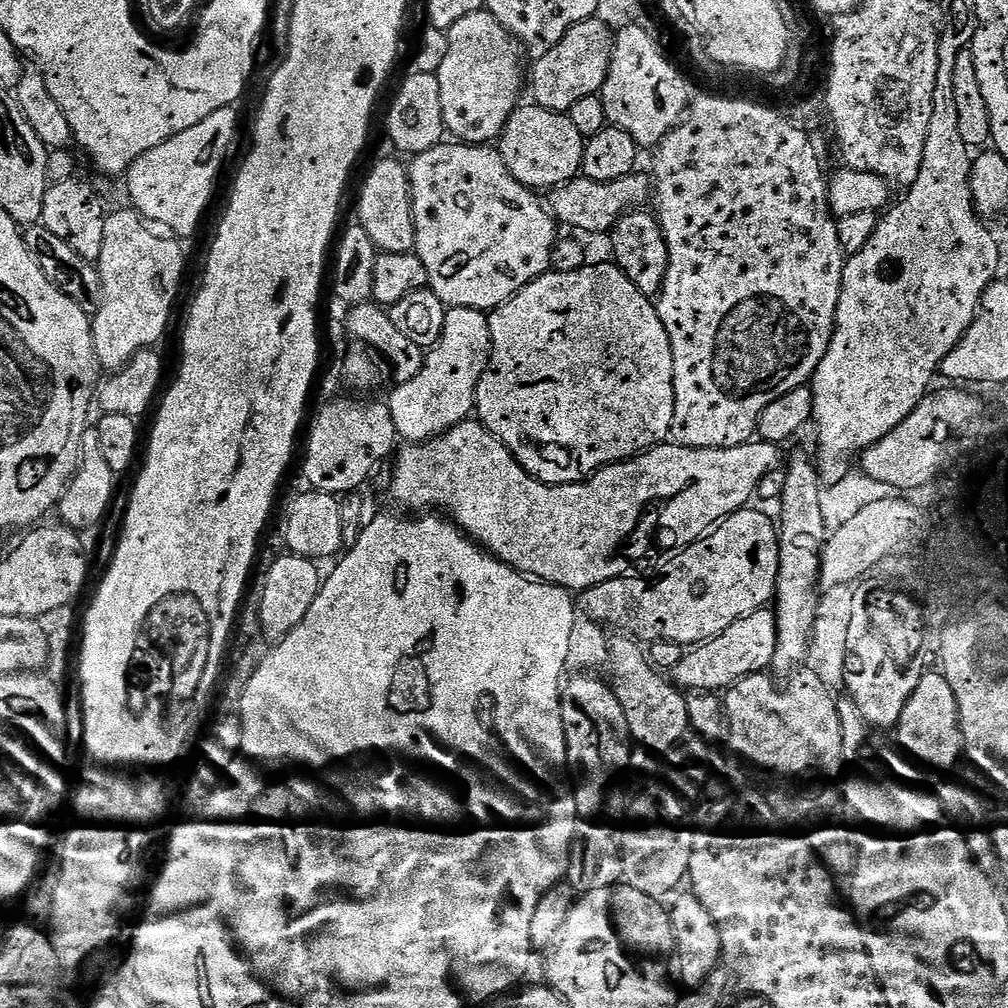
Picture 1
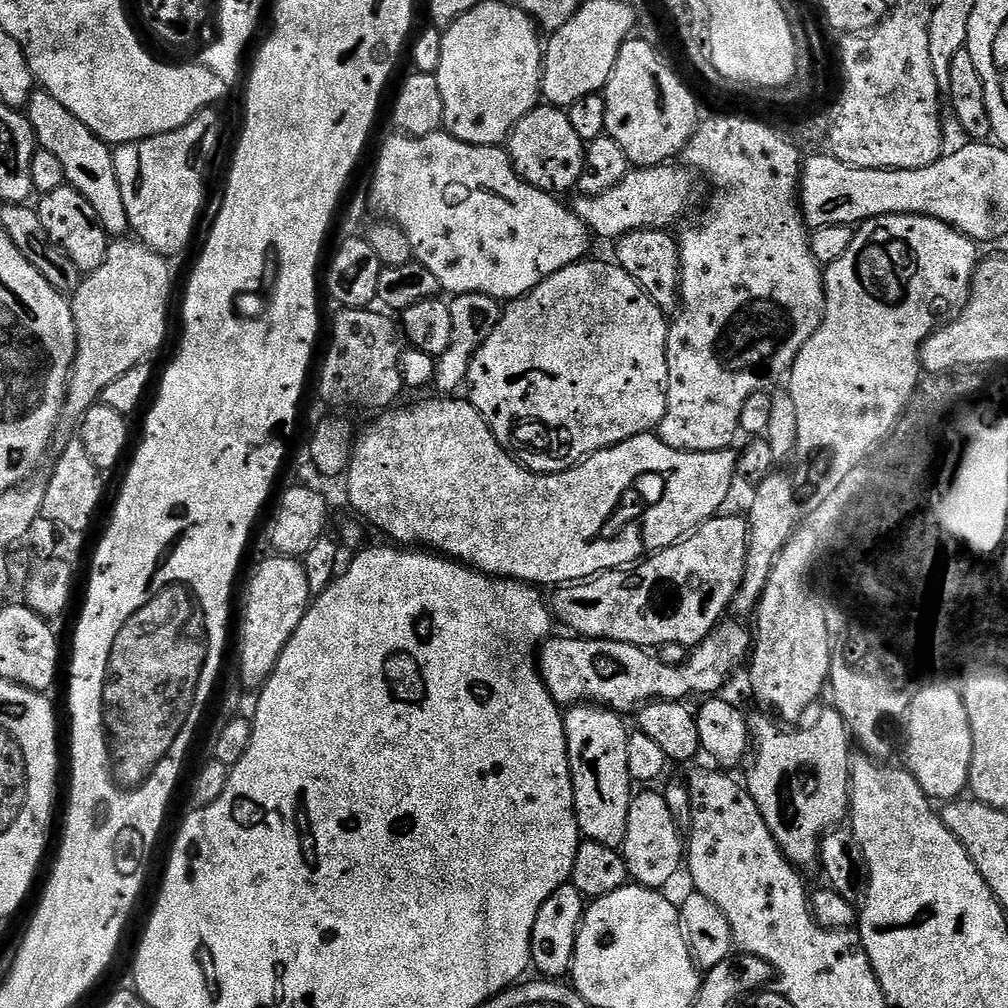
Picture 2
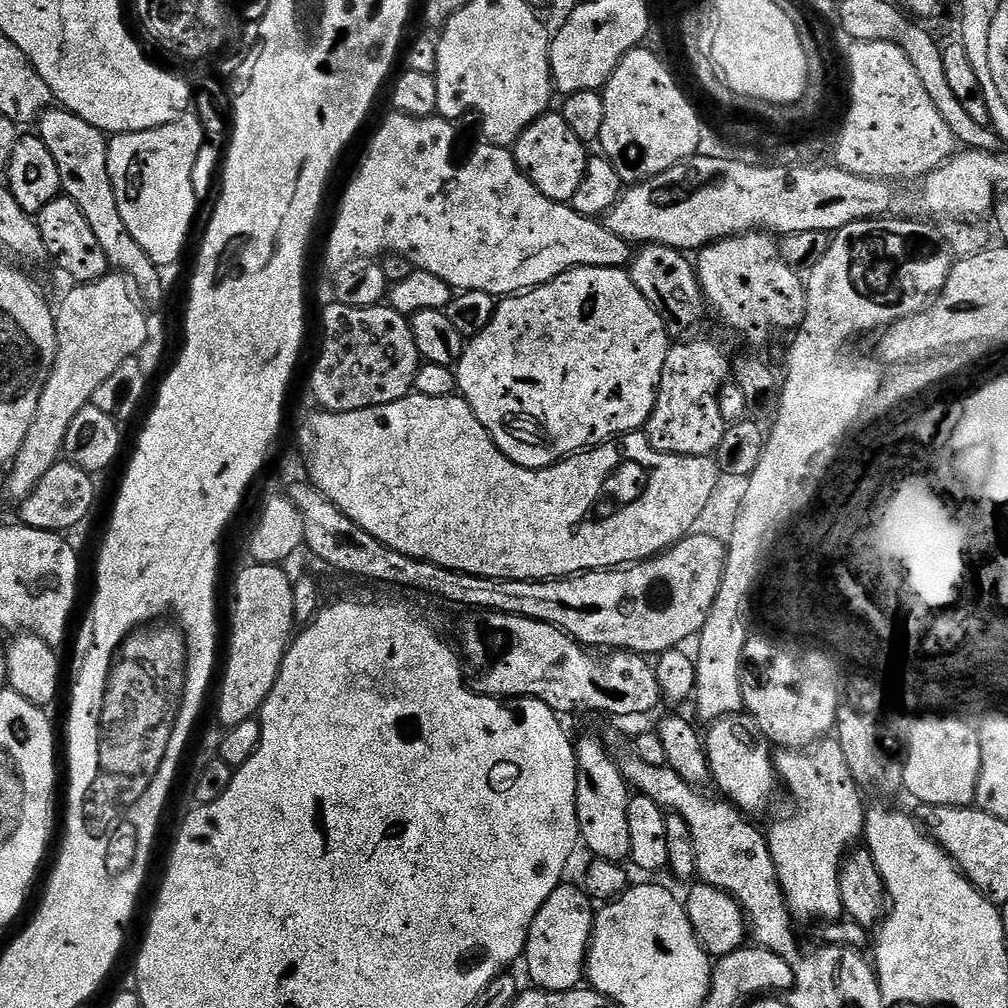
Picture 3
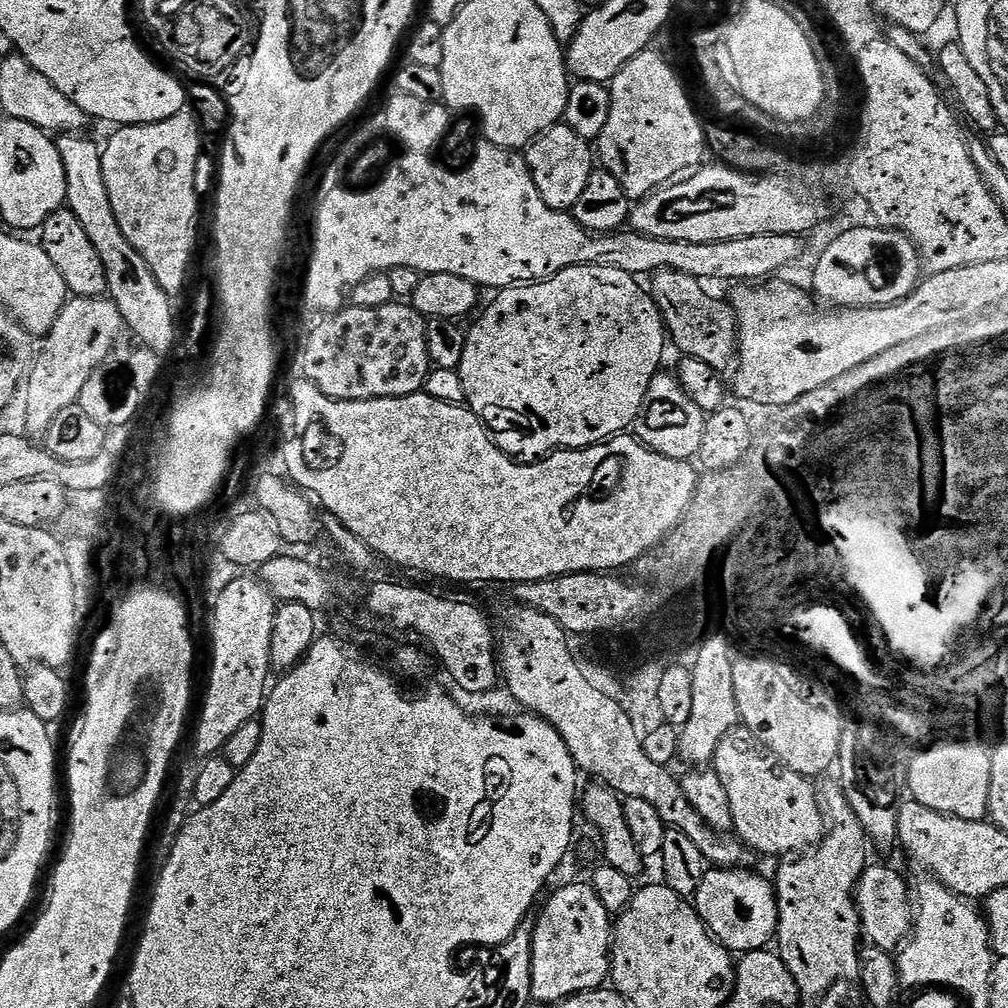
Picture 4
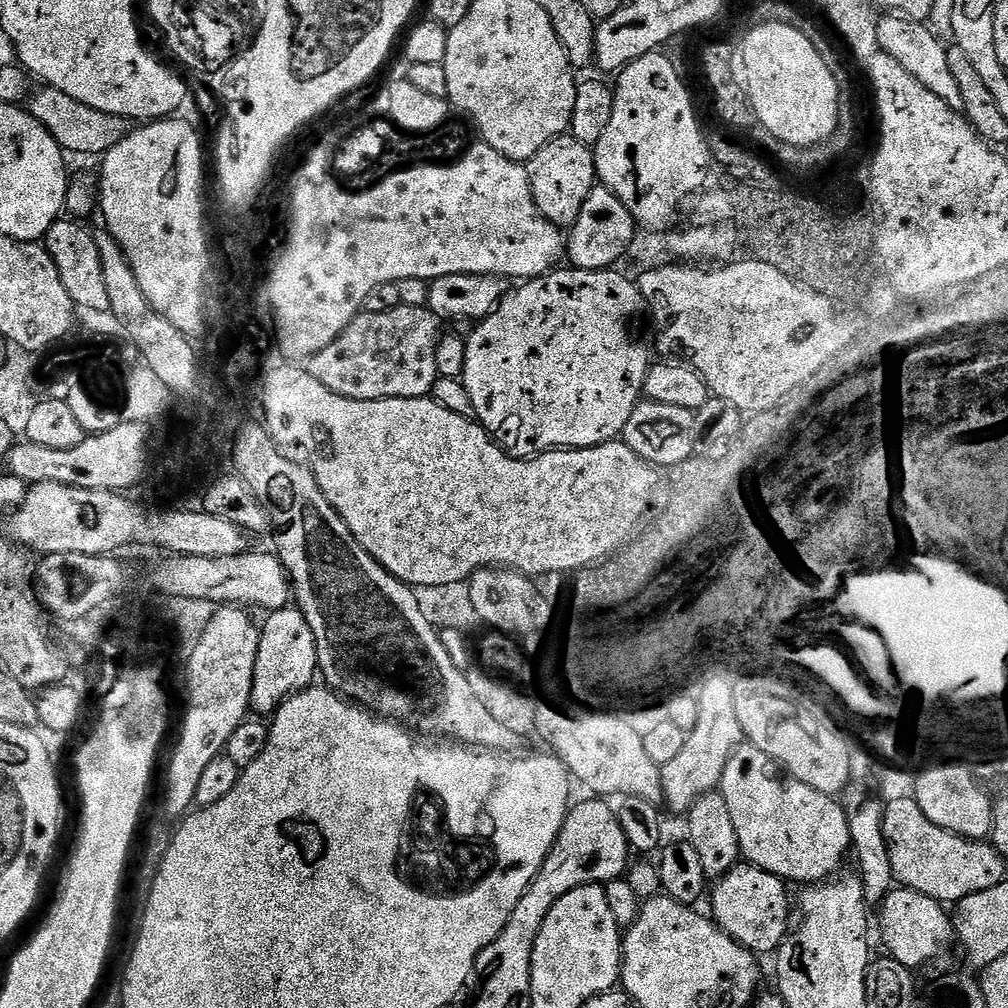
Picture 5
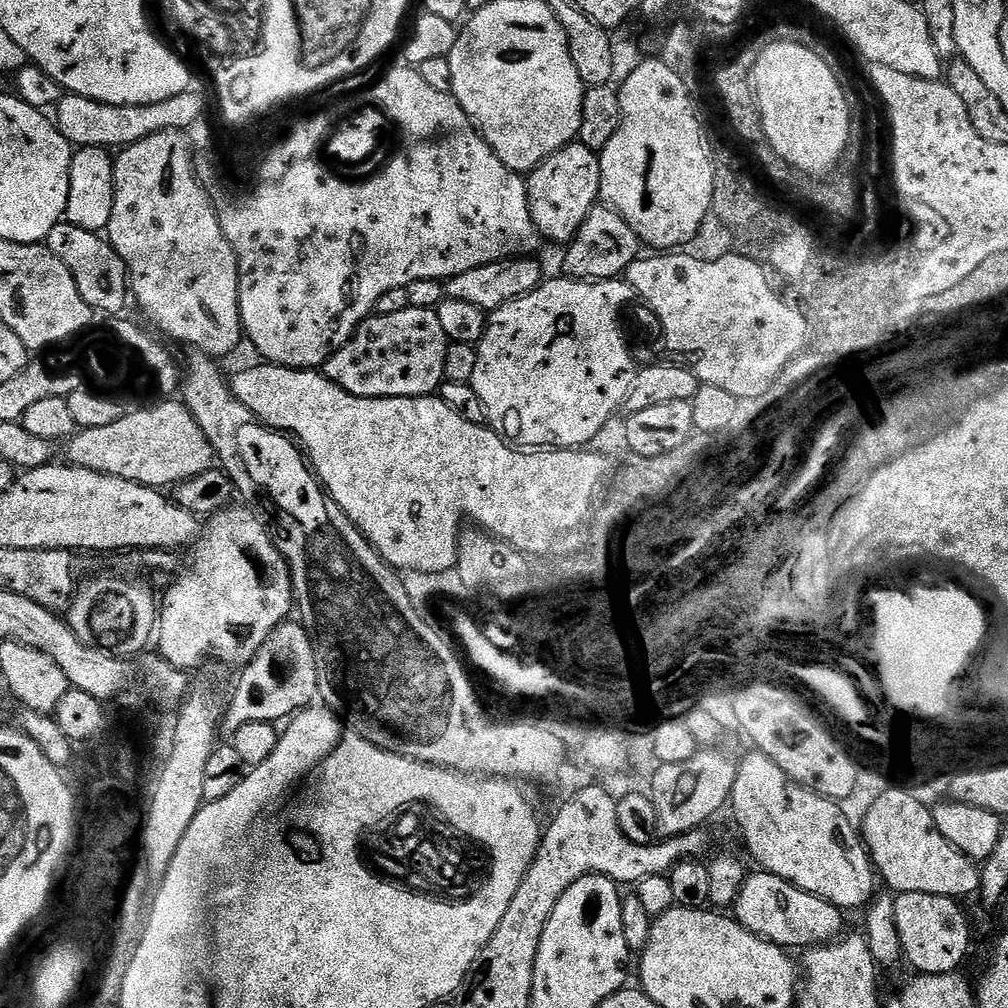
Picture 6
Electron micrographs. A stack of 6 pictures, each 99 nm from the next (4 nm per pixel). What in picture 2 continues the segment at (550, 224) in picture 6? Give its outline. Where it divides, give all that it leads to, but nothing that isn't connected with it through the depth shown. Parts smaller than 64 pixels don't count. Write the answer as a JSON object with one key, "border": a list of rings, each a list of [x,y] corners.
{"border":[[[538,106],[533,112],[526,114],[526,118],[519,120],[512,128],[512,134],[506,141],[506,151],[508,157],[512,159],[516,173],[526,182],[530,182],[530,186],[553,194],[564,194],[560,192],[568,192],[571,188],[573,191],[579,185],[582,178],[585,147],[586,141],[578,138],[578,133],[574,131],[574,126],[570,126],[567,111],[555,106]]]}

